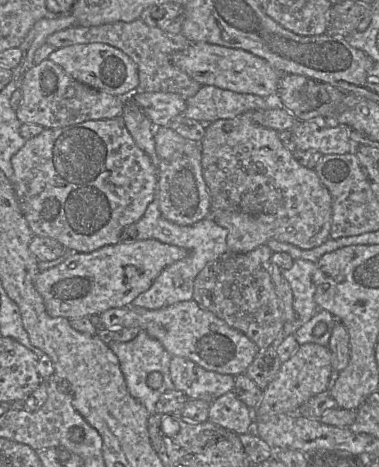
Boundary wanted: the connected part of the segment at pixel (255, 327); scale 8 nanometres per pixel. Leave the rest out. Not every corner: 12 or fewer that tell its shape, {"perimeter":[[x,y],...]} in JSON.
{"perimeter":[[267,245],[228,252],[193,300],[260,350],[284,325]]}

